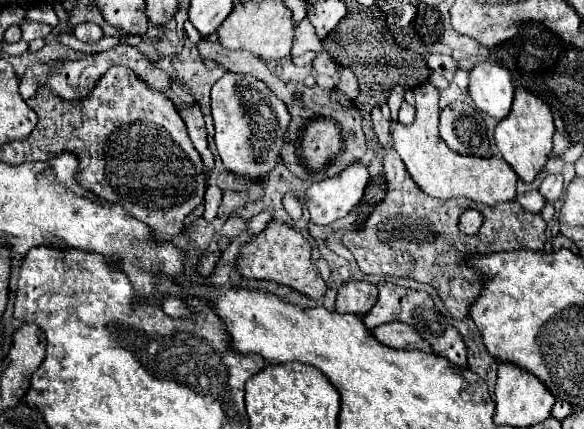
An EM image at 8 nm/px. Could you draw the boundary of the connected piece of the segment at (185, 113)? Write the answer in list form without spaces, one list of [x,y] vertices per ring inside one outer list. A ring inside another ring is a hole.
[[[194,102],[194,104],[182,104],[178,106],[178,114],[182,116],[182,120],[186,122],[188,126],[188,134],[192,138],[192,144],[194,148],[198,150],[198,154],[202,156],[202,162],[208,170],[214,168],[214,156],[212,152],[208,150],[208,142],[206,142],[206,128],[204,128],[204,118],[202,118],[202,112],[200,112],[200,106]]]

